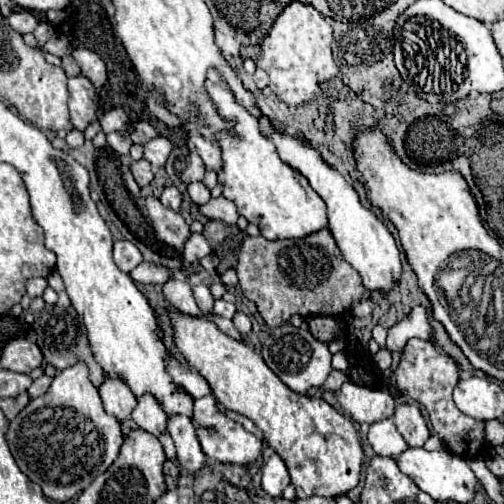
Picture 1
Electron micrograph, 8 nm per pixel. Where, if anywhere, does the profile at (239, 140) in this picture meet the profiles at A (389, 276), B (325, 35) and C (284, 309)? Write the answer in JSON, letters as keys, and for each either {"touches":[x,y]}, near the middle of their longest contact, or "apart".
{"A":{"touches":[295,169]},"B":"apart","C":{"touches":[291,238]}}

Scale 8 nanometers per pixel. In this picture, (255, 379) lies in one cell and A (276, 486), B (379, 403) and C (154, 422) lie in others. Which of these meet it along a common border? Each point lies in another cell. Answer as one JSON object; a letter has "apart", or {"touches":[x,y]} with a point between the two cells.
{"A":{"touches":[285,466]},"B":{"touches":[350,418]},"C":"apart"}

